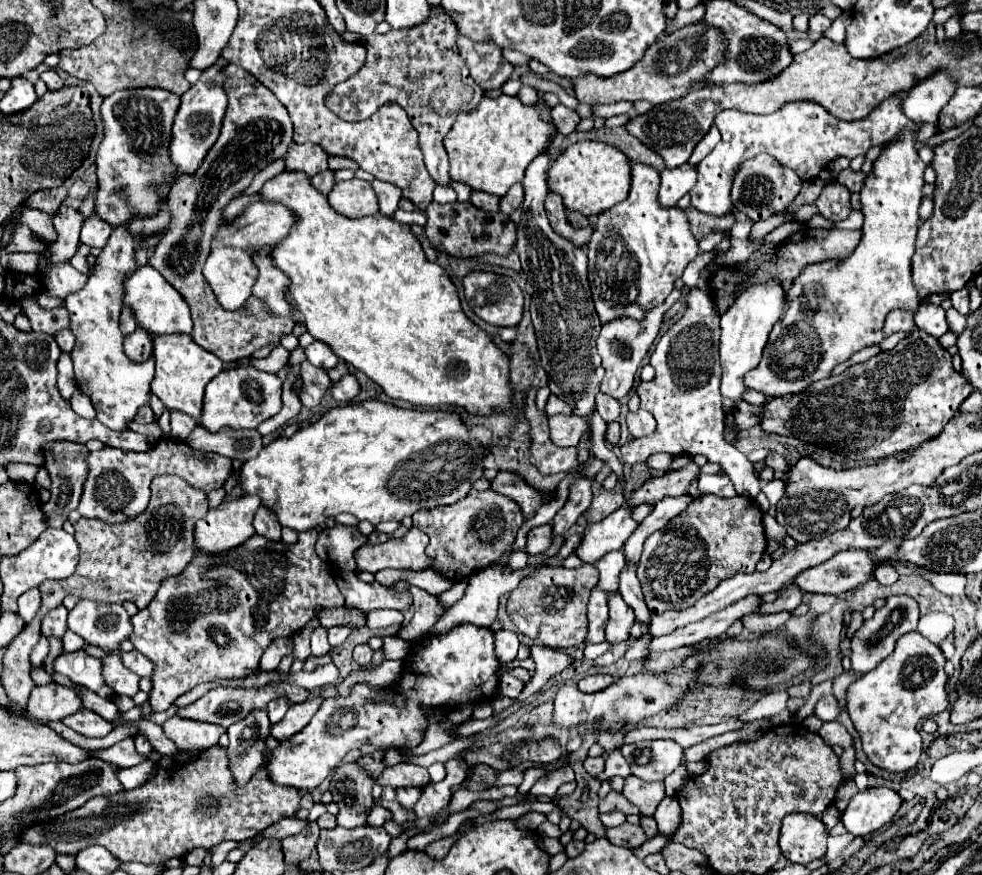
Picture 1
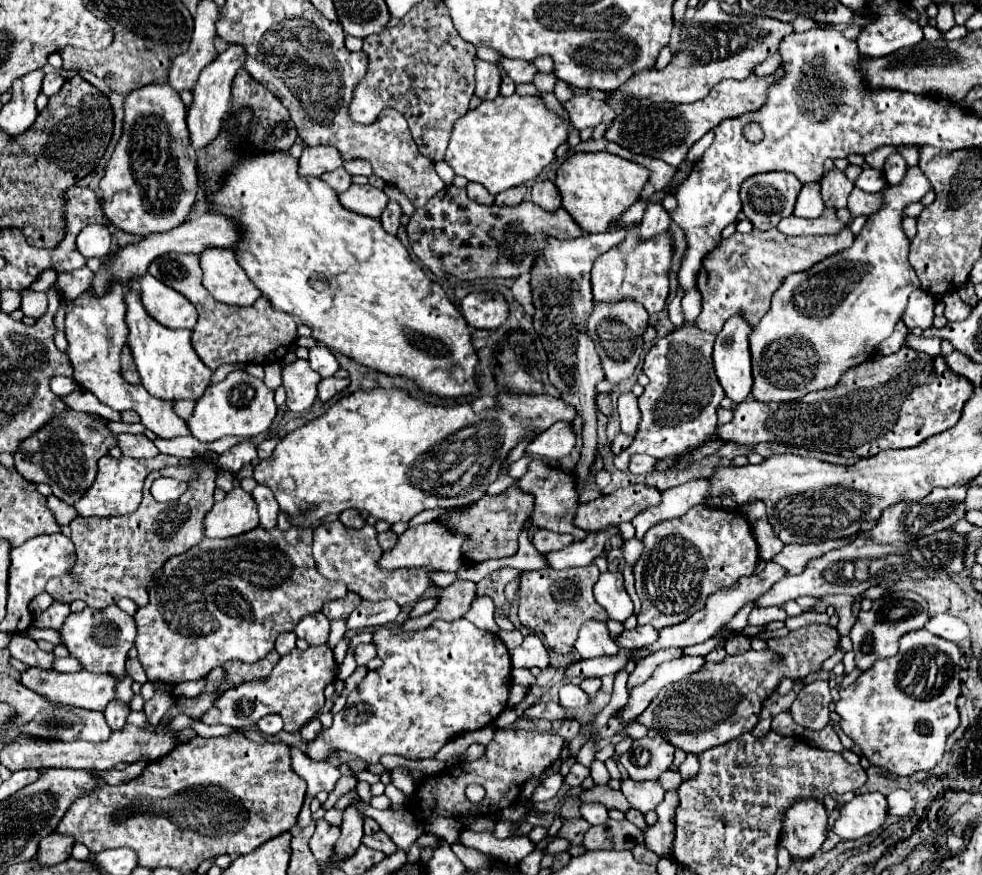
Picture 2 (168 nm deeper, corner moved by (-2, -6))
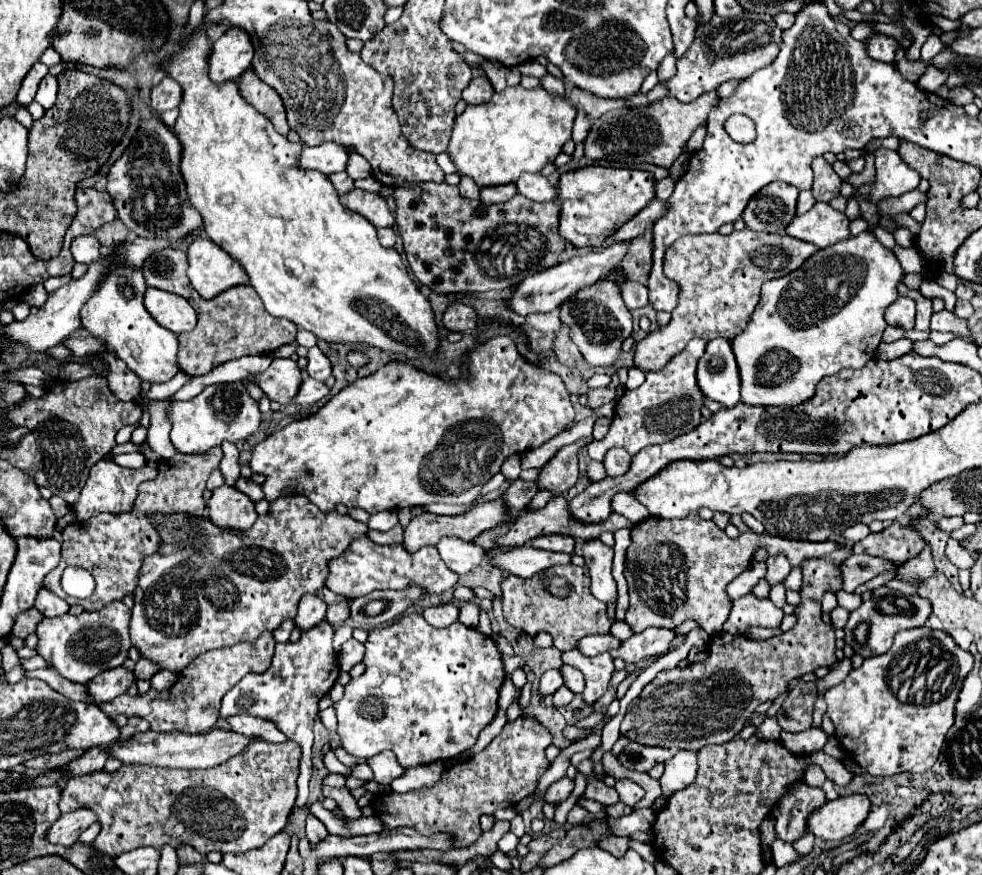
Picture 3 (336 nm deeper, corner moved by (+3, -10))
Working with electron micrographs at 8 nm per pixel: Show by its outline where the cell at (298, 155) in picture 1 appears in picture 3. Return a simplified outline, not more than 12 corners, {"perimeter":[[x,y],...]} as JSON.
{"perimeter":[[335,142],[305,146],[301,168],[333,174],[345,170],[349,154]]}

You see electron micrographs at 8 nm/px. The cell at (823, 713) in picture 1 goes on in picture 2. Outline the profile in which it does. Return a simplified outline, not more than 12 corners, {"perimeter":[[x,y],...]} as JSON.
{"perimeter":[[828,682],[800,690],[790,708],[796,724],[824,730],[830,722]]}

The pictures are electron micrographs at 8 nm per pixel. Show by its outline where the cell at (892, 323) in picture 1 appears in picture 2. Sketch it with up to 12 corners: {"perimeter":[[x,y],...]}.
{"perimeter":[[904,322],[896,324],[892,336],[878,346],[882,356],[898,352],[908,334]]}

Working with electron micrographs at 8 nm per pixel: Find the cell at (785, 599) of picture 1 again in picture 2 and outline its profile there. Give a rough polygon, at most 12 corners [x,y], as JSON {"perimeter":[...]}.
{"perimeter":[[754,608],[748,624],[764,626],[786,620],[784,608]]}

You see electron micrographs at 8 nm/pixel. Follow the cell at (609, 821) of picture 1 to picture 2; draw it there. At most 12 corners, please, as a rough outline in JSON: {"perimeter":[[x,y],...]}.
{"perimeter":[[582,804],[582,818],[594,826],[608,820],[602,804]]}

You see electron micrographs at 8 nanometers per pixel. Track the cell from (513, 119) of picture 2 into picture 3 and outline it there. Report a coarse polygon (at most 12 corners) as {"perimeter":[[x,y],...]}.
{"perimeter":[[507,86],[455,118],[447,152],[479,188],[541,172],[577,110]]}

